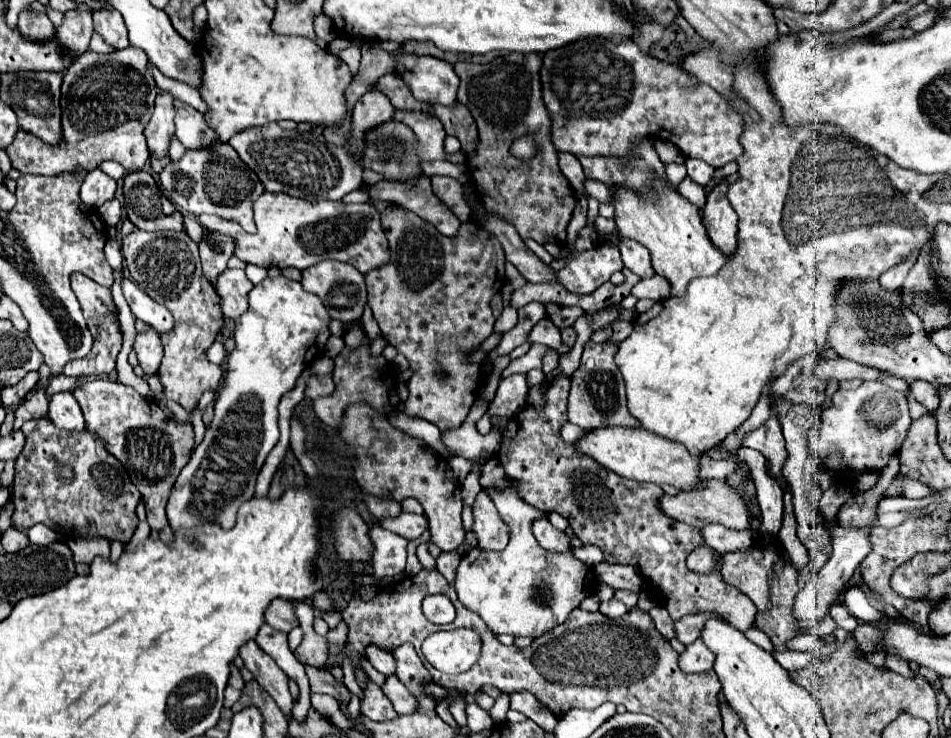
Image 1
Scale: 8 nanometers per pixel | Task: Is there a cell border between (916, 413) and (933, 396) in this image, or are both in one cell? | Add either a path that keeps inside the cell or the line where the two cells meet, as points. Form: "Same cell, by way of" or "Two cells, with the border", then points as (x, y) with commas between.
Two cells, with the border (910, 385), (915, 399), (927, 409), (927, 412)

